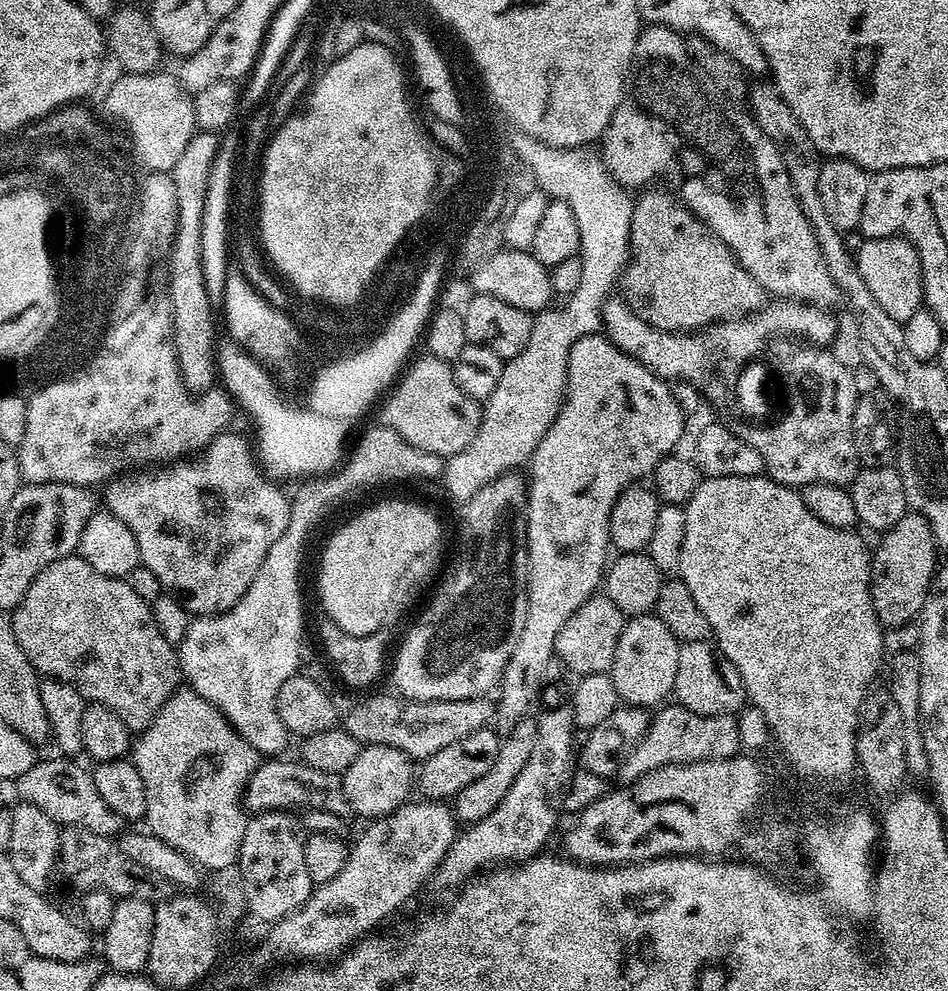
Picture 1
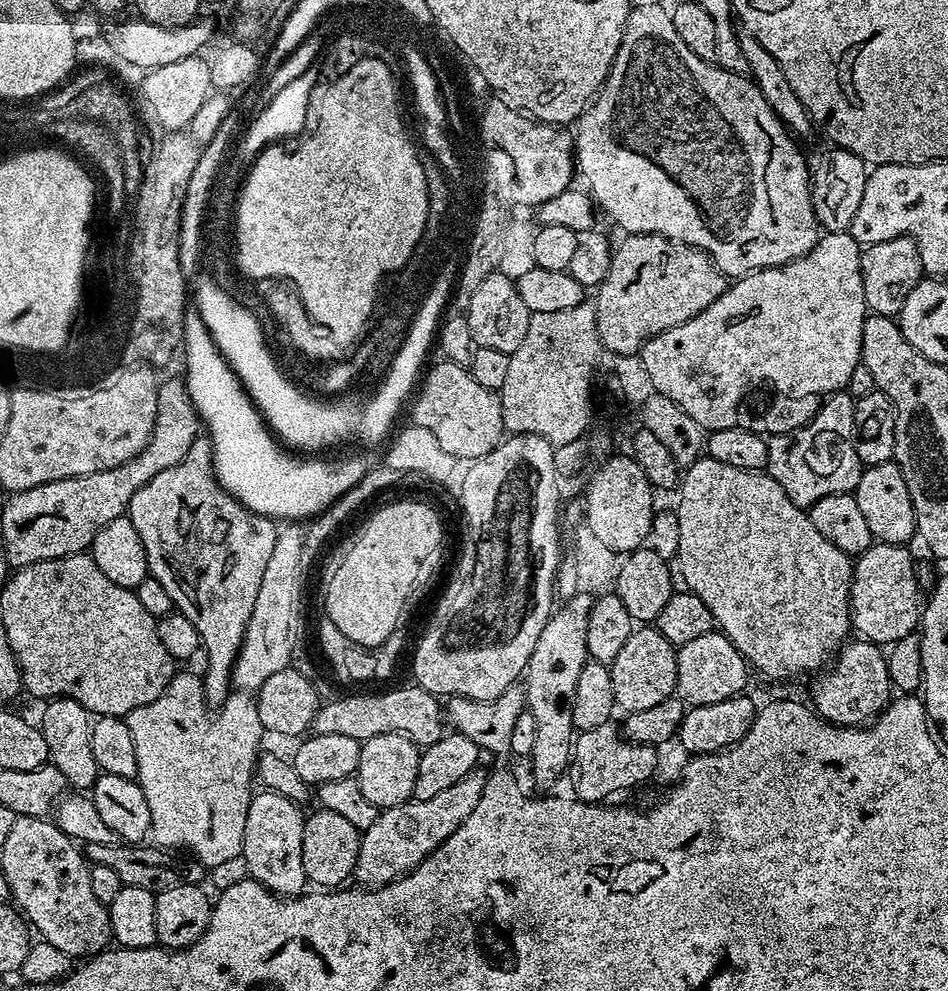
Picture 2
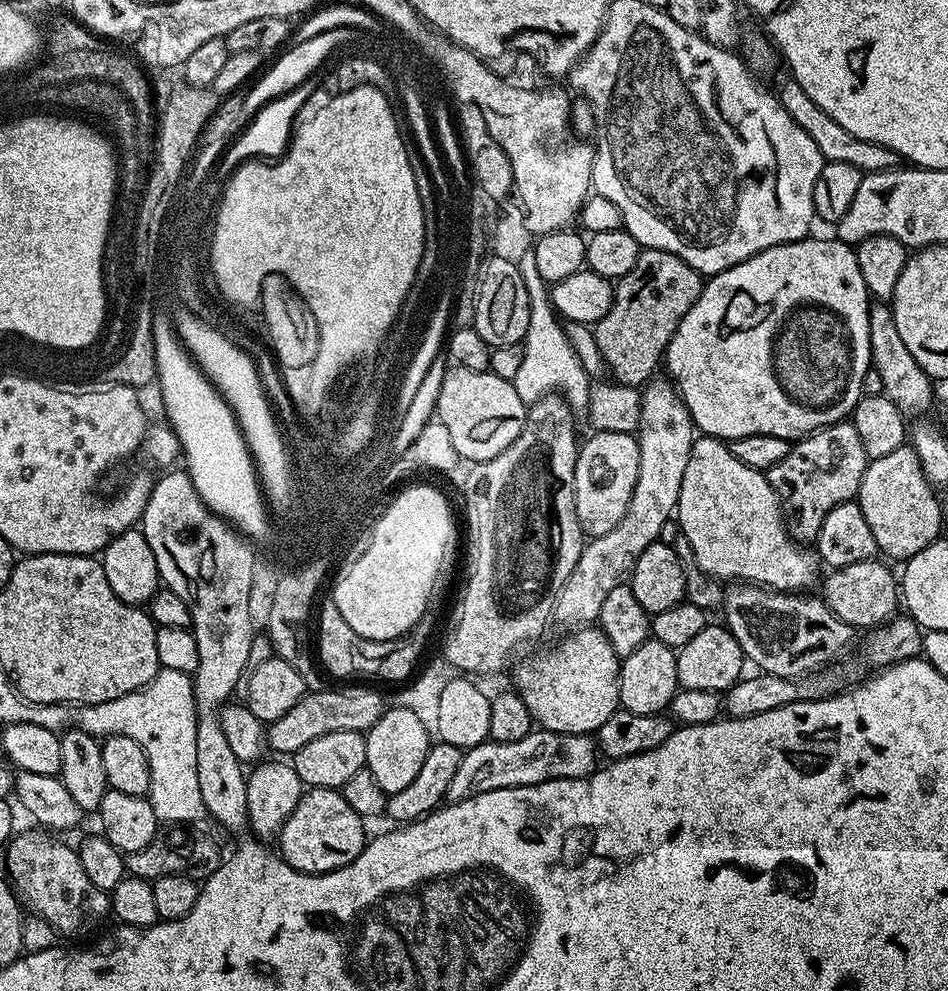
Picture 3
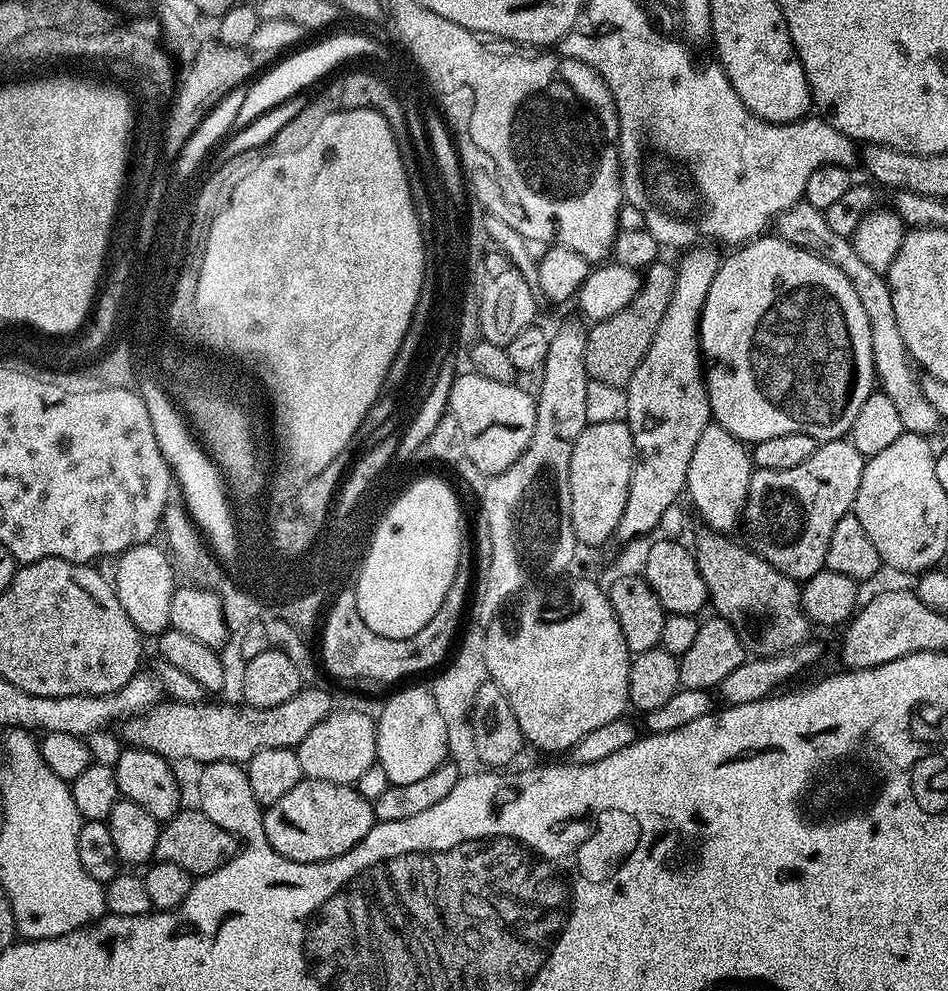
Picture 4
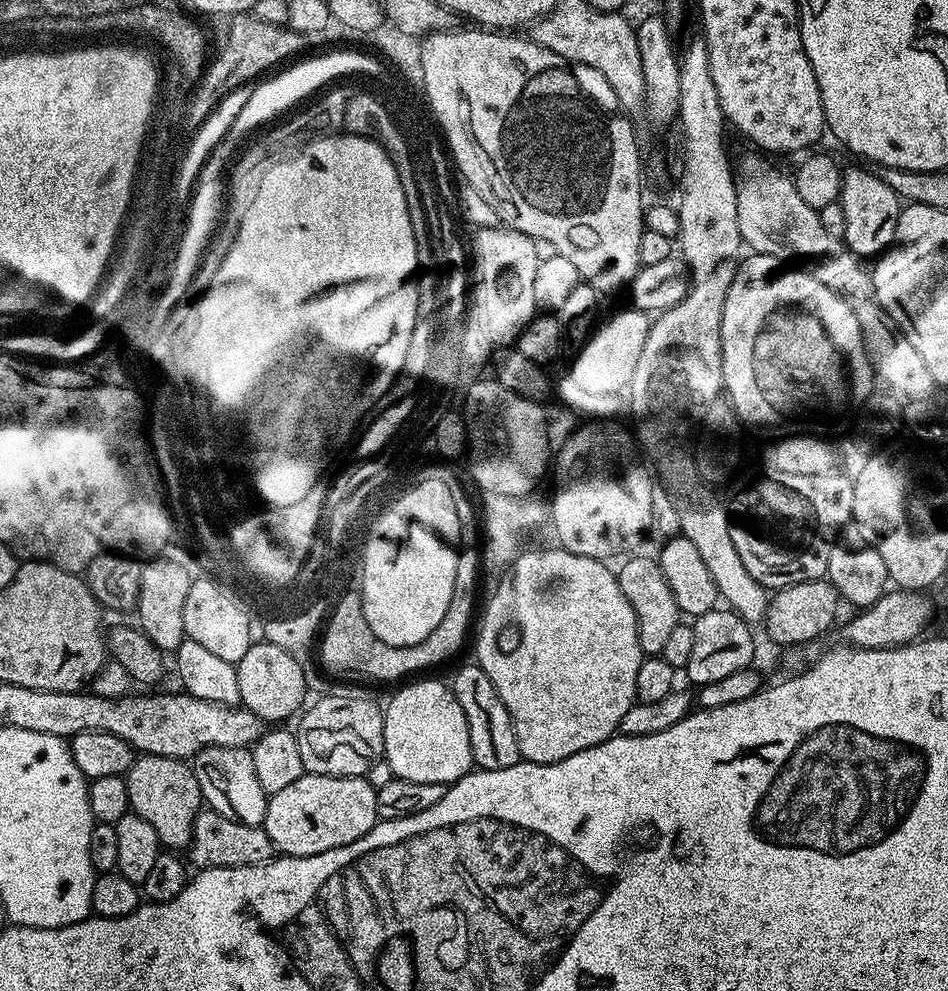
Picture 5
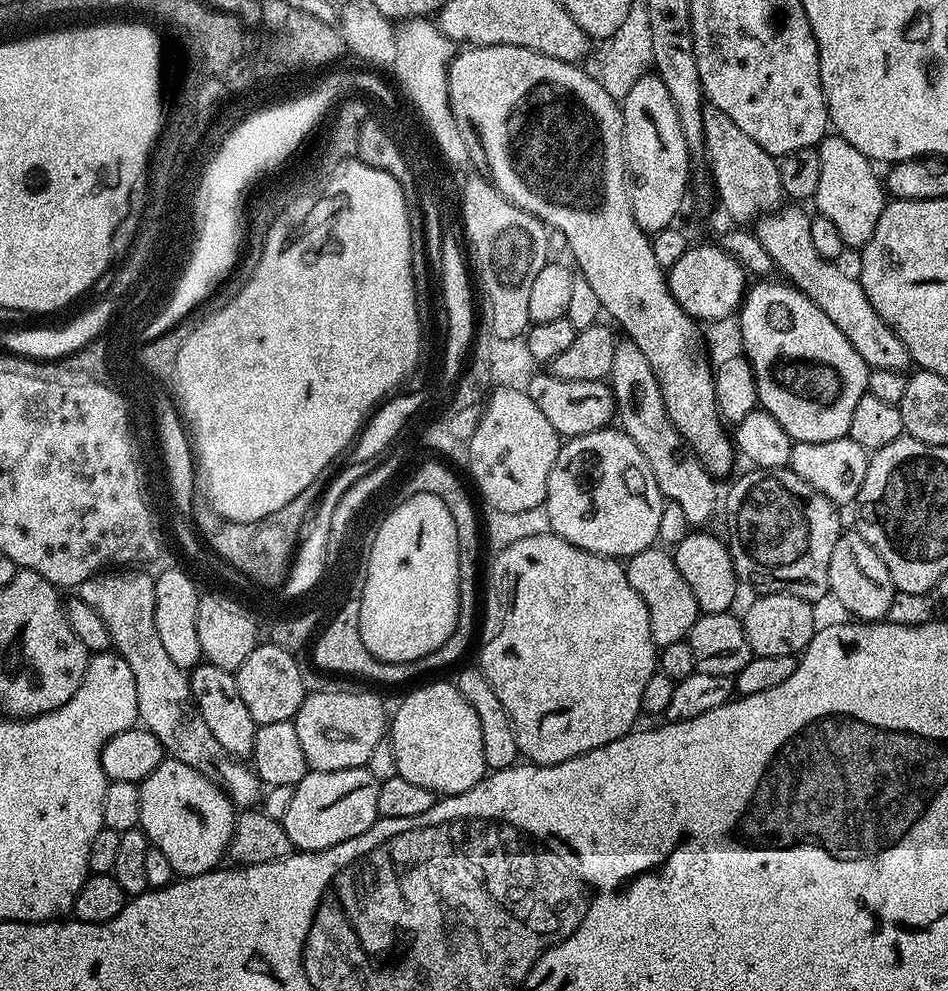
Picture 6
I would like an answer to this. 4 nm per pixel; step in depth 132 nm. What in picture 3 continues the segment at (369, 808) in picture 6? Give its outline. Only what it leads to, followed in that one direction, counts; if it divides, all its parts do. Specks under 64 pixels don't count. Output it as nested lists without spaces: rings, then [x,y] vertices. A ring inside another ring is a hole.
[[[308,788],[300,797],[294,814],[286,818],[278,837],[279,855],[299,872],[338,870],[358,858],[366,843],[365,817],[359,816],[346,802],[343,791],[334,788]]]

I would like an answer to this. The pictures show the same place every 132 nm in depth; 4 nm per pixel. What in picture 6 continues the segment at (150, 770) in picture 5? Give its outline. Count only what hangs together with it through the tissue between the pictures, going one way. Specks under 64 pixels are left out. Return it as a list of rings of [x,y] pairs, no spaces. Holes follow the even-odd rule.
[[[165,758],[139,786],[138,827],[148,835],[149,845],[166,854],[177,877],[201,876],[213,871],[220,859],[225,859],[238,808],[210,778],[186,766],[186,762]]]

